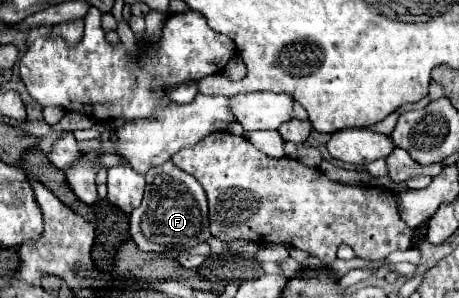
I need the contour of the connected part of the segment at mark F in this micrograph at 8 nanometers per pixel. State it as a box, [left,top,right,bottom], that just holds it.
[130,161,210,251]

